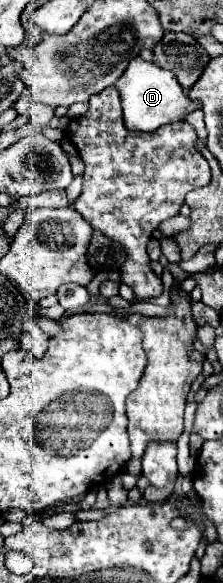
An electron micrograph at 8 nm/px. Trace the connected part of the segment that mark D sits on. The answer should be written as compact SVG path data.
M134 57L128 65L128 69L118 79L116 87L122 95L122 107L124 107L124 123L132 131L152 133L158 127L174 121L186 119L188 113L198 109L198 101L192 101L186 91L176 81L176 75L168 69L162 69L154 63L144 61L142 57Z

